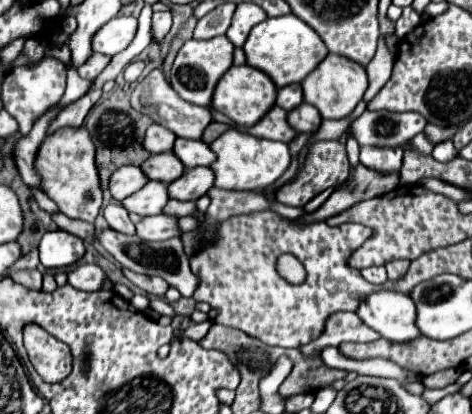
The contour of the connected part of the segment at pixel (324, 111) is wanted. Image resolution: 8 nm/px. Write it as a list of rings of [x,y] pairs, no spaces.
[[[329,54],[317,70],[313,70],[303,82],[303,100],[309,102],[311,106],[315,106],[319,110],[319,114],[323,118],[345,118],[347,114],[353,112],[353,108],[361,102],[365,90],[367,90],[367,72],[361,64],[355,64],[349,58],[343,56],[335,56]]]

